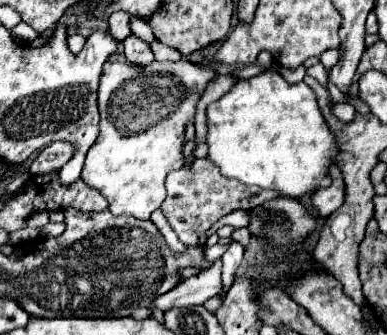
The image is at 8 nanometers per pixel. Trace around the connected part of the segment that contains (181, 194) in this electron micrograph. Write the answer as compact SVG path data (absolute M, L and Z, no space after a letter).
M205 157L205 159L195 159L193 165L187 165L187 167L181 167L177 171L169 173L169 177L167 177L167 199L163 201L161 211L167 217L173 231L177 233L177 237L181 239L181 243L193 245L193 247L203 247L207 241L205 231L219 217L223 217L235 209L257 207L263 201L273 199L273 197L277 197L277 193L257 189L257 187L249 187L249 185L239 183L237 179L223 177L219 173L217 165L213 165L209 161L209 157Z

